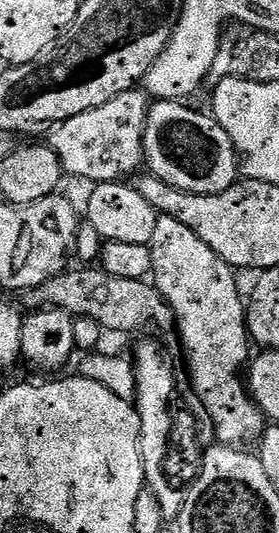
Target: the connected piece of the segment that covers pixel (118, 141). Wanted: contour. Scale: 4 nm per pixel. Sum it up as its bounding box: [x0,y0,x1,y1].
[48,90,151,185]

